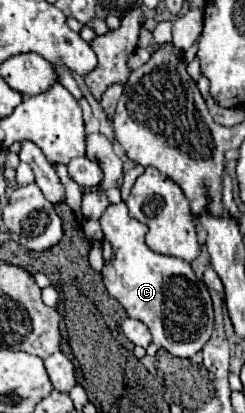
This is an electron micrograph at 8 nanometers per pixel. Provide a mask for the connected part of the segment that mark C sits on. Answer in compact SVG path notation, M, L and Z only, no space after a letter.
M123 202L109 204L109 208L101 216L101 228L113 248L111 260L105 262L105 266L101 270L109 296L113 296L117 302L121 302L131 318L141 320L151 330L153 342L159 348L165 348L167 352L171 352L173 356L179 356L179 358L195 356L205 346L205 342L209 340L211 330L213 330L213 306L211 306L211 296L209 296L205 282L195 276L189 262L173 258L173 256L161 256L161 254L155 254L153 250L149 250L145 244L145 232L147 232L145 224L133 220Z

